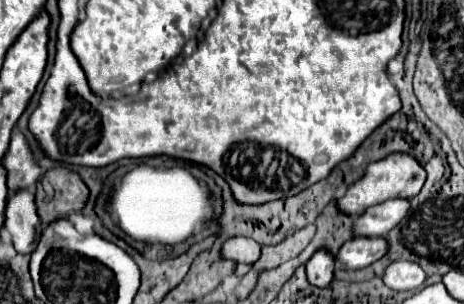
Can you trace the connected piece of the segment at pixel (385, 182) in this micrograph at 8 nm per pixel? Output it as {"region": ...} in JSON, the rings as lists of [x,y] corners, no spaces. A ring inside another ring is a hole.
{"region":[[[389,153],[385,159],[375,161],[367,167],[365,177],[359,179],[355,185],[351,185],[341,199],[337,199],[337,207],[341,207],[341,211],[345,211],[347,215],[357,217],[357,215],[365,213],[365,209],[379,205],[387,199],[397,199],[397,197],[411,199],[411,197],[415,197],[417,193],[411,193],[411,191],[421,191],[425,179],[427,179],[427,173],[425,173],[423,165],[413,155],[409,155],[409,153]]]}

